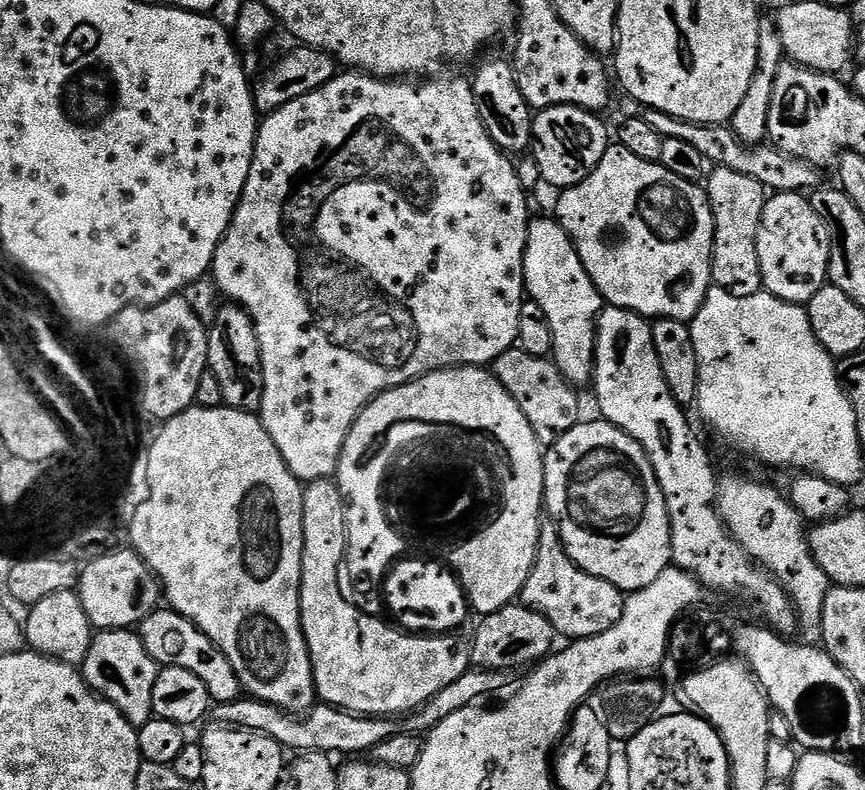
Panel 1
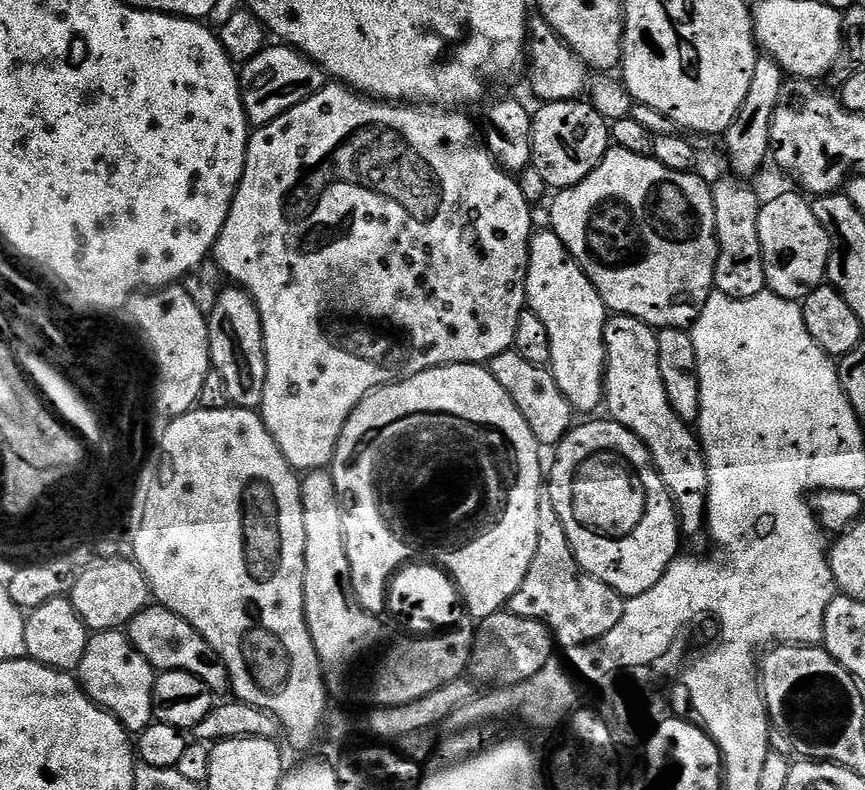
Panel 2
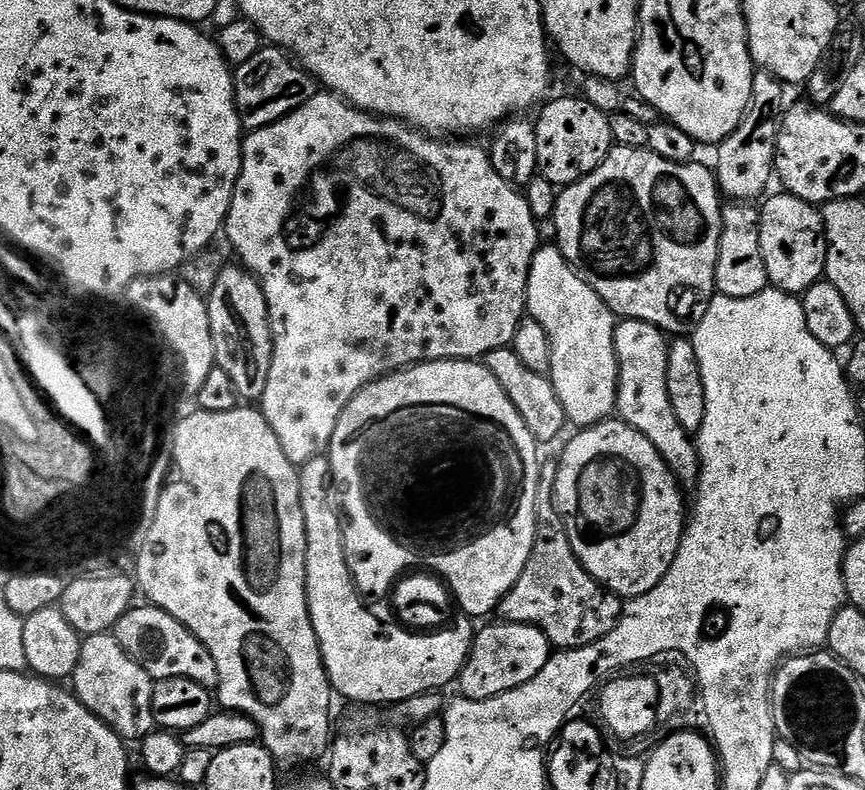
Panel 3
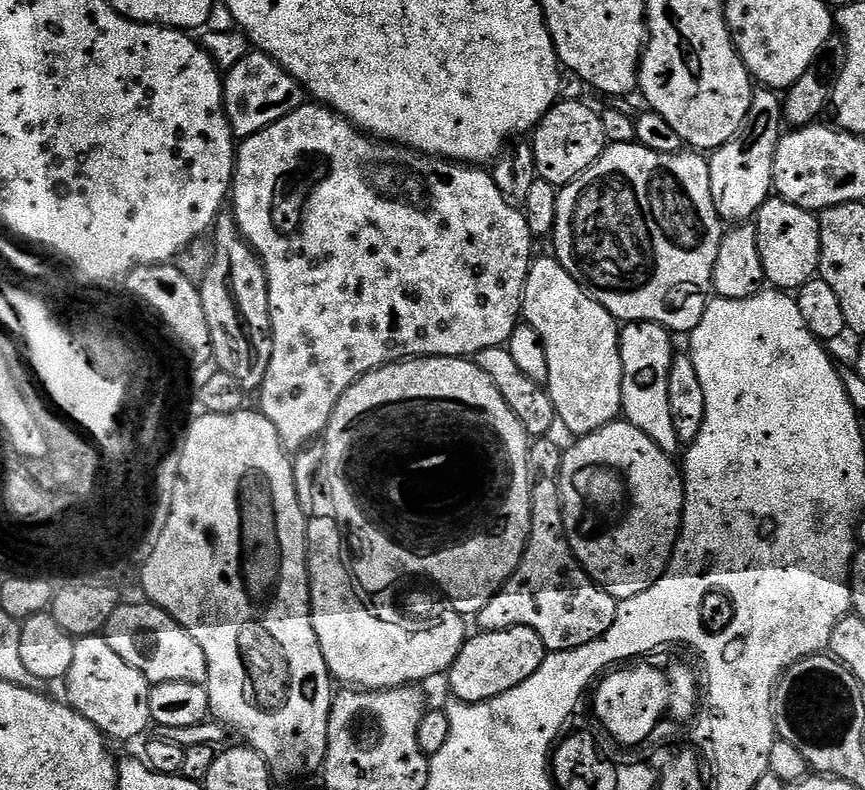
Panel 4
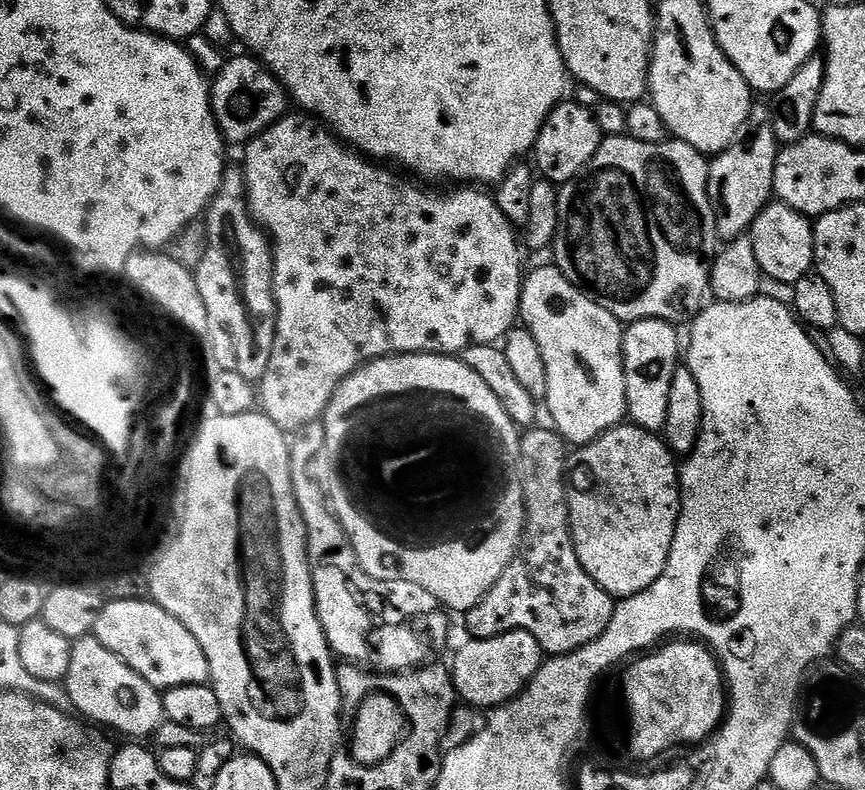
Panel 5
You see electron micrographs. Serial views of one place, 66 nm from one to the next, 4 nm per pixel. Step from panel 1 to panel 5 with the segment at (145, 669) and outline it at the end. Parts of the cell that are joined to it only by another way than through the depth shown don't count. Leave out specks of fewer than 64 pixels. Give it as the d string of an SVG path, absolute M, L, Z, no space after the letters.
M89 634L82 637L81 640L72 641L66 687L77 713L81 717L84 715L86 719L93 720L96 724L105 724L106 727L113 728L116 732L125 732L128 735L125 737L151 737L157 726L162 723L164 705L161 693L152 688L150 682L146 682L146 678L142 678L137 672L130 670L130 666L126 666L126 662L122 662L122 658L118 658L118 654L110 654L110 650L106 650L106 646L102 646L102 642L98 642L95 635Z

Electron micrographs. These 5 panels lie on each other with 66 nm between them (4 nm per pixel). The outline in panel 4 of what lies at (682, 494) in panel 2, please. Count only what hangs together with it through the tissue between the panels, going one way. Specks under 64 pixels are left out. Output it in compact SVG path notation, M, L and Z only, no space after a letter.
M633 320L625 323L620 330L620 357L622 358L622 416L629 424L633 424L638 430L642 430L656 443L663 452L676 454L681 451L682 445L678 438L678 430L674 430L674 417L670 415L670 366L674 349L672 349L673 337L667 328L654 322L645 320Z

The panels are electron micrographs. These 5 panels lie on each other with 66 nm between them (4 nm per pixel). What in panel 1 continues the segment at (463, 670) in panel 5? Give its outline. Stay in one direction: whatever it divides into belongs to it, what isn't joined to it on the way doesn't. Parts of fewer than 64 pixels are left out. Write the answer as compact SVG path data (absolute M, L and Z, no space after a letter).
M519 602L507 604L502 610L491 612L479 621L476 637L471 637L472 662L477 668L517 670L535 666L553 651L552 643L558 640L556 632L542 614L525 608Z

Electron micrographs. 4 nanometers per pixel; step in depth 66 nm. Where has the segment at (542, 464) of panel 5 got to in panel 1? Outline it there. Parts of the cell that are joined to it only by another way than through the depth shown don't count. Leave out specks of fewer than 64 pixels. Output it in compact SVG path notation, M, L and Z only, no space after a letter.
M544 518L540 521L538 534L538 550L534 558L534 566L526 578L518 597L525 608L542 614L550 622L557 637L565 641L594 638L622 618L622 610L626 596L618 586L582 570L570 558L560 537L560 525L555 519Z

